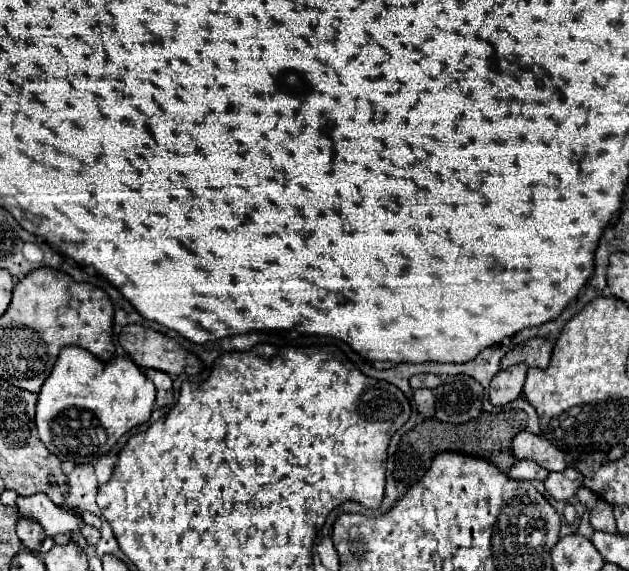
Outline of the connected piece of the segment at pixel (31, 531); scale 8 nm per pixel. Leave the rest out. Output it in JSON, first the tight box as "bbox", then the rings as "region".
{"bbox":[17,518,45,550],"region":[[[19,518],[17,520],[17,536],[19,536],[19,540],[23,542],[23,546],[27,548],[27,550],[37,550],[39,548],[39,544],[41,544],[41,540],[45,538],[45,530],[43,530],[43,526],[37,522],[37,520],[31,520],[31,518]]]}

